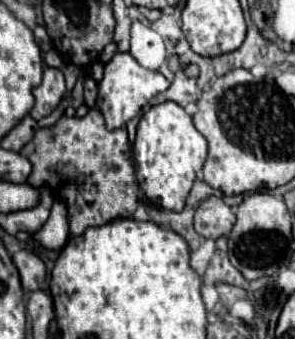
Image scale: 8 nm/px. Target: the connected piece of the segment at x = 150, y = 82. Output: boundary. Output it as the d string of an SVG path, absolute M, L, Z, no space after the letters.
M117 52L107 64L105 64L105 76L99 82L99 96L97 96L97 108L105 116L105 124L109 130L123 128L133 116L141 112L141 108L159 92L165 92L169 88L169 80L161 72L153 72L143 68L137 60L133 60L131 54Z

